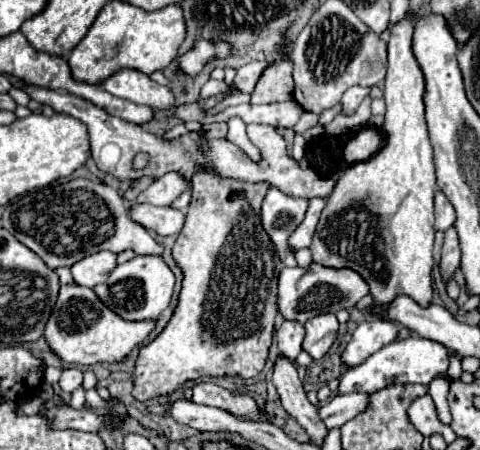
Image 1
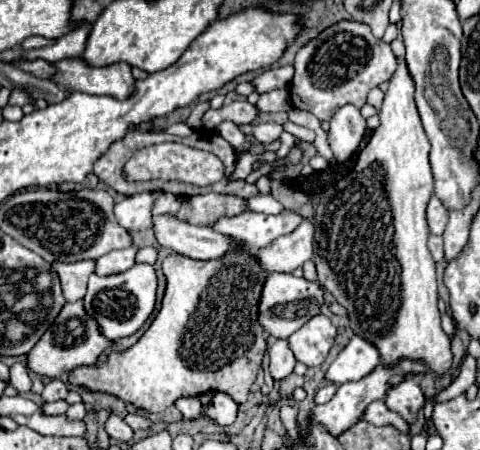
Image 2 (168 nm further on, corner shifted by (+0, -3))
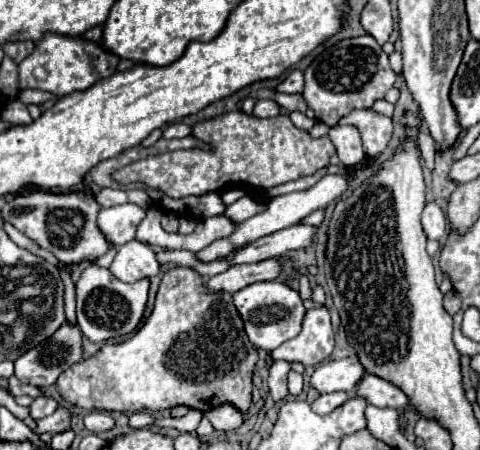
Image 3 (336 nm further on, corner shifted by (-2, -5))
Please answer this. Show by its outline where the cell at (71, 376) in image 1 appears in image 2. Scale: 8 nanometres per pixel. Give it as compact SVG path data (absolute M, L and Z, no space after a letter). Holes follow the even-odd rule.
M51 380L47 386L45 386L45 390L43 390L43 400L45 402L57 402L57 400L61 400L61 398L67 398L67 394L69 394L69 386L63 382L63 380Z

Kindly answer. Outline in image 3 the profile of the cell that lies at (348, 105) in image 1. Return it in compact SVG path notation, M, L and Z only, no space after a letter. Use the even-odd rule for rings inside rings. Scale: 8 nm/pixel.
M335 126L329 130L329 138L335 144L337 156L343 166L353 168L365 160L365 152L361 148L361 136L355 126Z

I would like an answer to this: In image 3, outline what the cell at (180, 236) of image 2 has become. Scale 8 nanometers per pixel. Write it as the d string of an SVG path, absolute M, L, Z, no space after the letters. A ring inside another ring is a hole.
M297 224L279 232L273 232L269 236L263 236L237 252L233 252L229 258L225 258L229 264L243 264L243 262L259 262L269 258L281 258L289 250L301 250L309 248L313 244L317 228L309 224Z

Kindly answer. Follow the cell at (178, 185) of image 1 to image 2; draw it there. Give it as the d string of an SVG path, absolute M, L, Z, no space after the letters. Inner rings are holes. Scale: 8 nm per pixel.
M153 190L153 192L139 192L119 200L115 204L117 222L129 232L151 228L153 204L161 194L163 190Z

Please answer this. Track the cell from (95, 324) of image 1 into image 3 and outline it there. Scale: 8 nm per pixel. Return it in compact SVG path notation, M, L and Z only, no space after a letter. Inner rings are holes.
M63 324L51 338L27 350L13 362L15 376L23 384L33 384L41 388L55 384L63 370L83 360L81 340L83 336L77 324L75 326Z

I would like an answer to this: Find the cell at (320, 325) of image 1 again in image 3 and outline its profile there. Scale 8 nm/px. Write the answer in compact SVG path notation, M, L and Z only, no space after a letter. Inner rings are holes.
M311 308L305 314L301 332L271 352L275 360L301 362L303 366L317 366L329 358L333 350L333 328L327 308Z

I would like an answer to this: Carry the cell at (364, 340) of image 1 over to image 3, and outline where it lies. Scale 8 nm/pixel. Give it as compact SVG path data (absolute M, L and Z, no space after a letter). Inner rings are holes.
M355 354L343 360L325 360L315 368L311 376L311 386L319 394L329 394L337 390L353 392L363 374L365 368L359 364L359 358Z

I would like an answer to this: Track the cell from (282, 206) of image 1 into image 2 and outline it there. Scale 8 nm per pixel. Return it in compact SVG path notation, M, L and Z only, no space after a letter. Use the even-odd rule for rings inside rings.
M285 208L279 214L261 214L261 212L245 212L233 218L219 218L213 224L213 230L235 236L247 242L253 250L261 250L269 246L275 238L293 232L301 224L301 214L297 210Z

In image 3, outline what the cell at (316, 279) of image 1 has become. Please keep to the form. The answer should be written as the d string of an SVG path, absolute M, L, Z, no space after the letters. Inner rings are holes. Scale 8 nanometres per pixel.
M269 280L251 284L239 292L233 294L233 304L243 318L243 328L247 338L251 340L253 348L273 352L283 342L295 338L301 332L301 324L305 318L303 300L297 292L293 292L289 286L285 286L281 280Z

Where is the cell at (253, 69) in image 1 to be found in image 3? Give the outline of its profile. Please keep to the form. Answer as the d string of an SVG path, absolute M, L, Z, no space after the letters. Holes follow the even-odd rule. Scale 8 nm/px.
M293 70L285 82L281 82L277 86L279 92L287 92L287 94L301 94L303 92L303 72L301 70Z

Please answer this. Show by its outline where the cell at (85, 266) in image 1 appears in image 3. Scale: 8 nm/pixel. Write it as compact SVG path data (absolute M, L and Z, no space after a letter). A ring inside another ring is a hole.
M131 240L117 248L117 256L109 270L123 282L137 282L157 276L161 272L161 264L157 262L155 250L149 244Z

